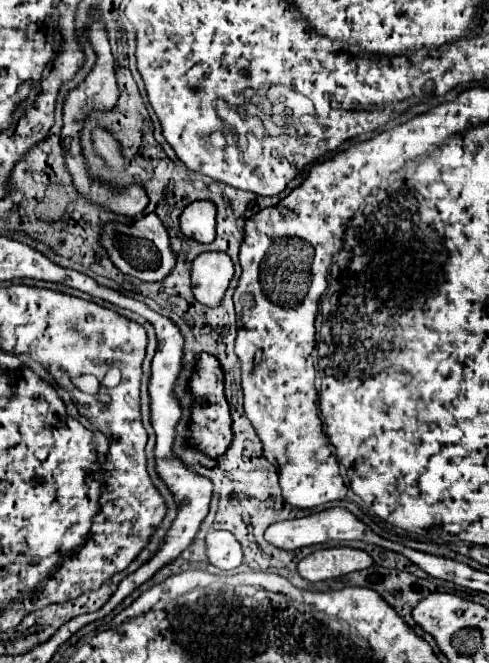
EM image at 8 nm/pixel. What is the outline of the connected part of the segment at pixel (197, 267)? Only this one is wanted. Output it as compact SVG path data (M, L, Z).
M204 252L192 262L192 290L200 304L220 306L234 276L234 264L224 252Z

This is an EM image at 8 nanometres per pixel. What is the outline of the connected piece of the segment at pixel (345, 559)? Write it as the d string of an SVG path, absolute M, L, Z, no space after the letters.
M326 548L316 550L298 562L298 572L310 582L320 582L328 578L346 576L354 570L364 570L372 566L374 560L368 552L356 548Z

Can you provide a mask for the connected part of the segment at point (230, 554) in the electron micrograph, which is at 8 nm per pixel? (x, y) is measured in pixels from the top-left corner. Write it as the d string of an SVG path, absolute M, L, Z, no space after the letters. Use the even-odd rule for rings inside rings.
M212 530L206 536L208 560L222 570L234 570L242 564L242 546L232 532Z

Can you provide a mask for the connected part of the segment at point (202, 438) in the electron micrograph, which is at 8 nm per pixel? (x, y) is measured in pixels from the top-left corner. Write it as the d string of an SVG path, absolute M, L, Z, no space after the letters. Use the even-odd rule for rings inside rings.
M206 352L198 354L196 372L190 380L190 388L196 398L196 404L192 408L190 442L194 446L198 446L204 454L220 458L232 444L232 416L230 416L230 408L228 408L228 402L224 396L224 374L222 374L220 362L214 356L210 356Z

